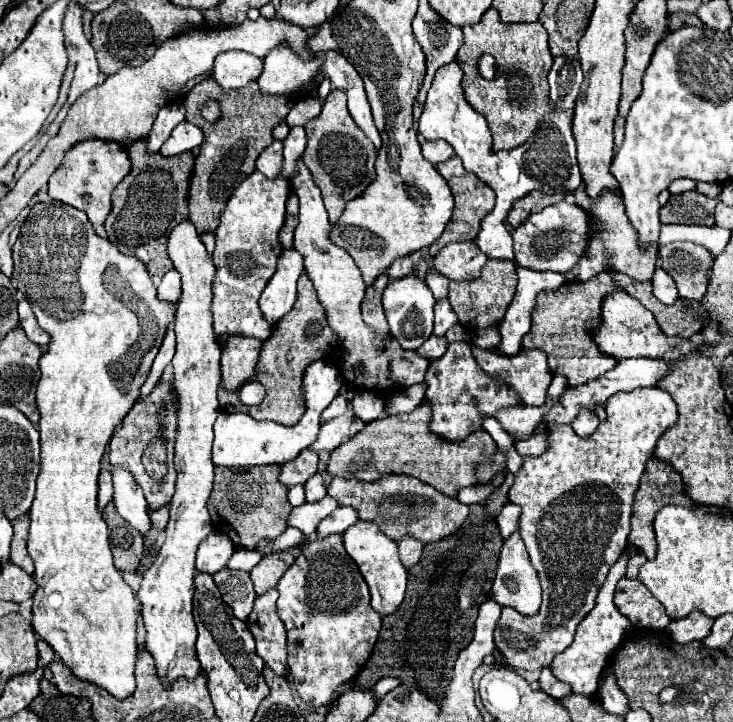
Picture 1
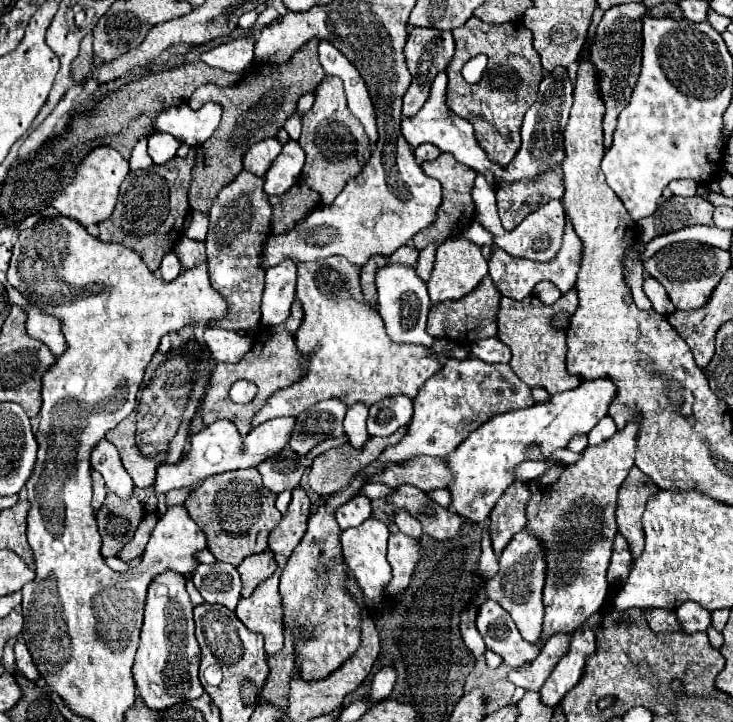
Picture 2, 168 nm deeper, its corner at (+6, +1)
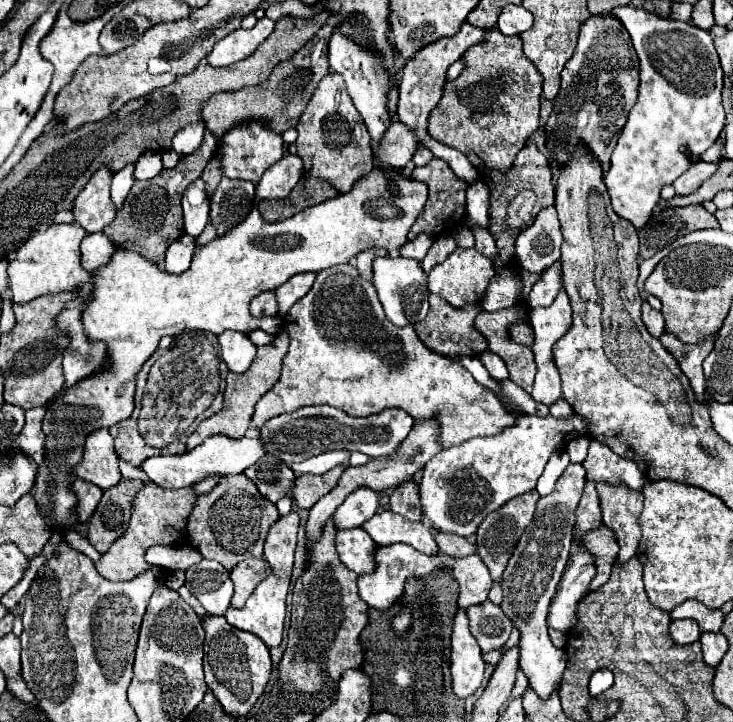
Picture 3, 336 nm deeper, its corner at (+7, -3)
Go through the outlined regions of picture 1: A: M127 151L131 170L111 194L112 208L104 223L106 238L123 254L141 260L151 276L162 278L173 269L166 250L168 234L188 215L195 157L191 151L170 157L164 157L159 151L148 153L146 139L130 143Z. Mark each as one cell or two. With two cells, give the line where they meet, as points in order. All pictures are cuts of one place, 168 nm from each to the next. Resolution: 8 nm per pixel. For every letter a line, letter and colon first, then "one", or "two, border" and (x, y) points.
A: one

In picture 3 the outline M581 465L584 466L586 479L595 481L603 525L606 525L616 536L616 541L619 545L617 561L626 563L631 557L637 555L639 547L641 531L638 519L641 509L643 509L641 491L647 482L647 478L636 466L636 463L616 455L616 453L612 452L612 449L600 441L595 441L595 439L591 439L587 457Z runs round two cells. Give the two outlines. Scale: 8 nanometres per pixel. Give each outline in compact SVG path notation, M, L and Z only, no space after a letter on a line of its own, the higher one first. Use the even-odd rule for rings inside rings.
M591 439L587 457L581 463L584 466L586 479L595 482L607 481L612 485L625 483L630 489L642 491L647 478L636 463L612 452L604 443Z
M607 481L595 482L596 491L599 495L599 503L601 507L602 522L608 529L614 532L619 551L617 561L626 563L631 557L637 555L641 531L639 527L639 516L643 509L643 495L635 489L625 486L625 483L617 483L612 485Z

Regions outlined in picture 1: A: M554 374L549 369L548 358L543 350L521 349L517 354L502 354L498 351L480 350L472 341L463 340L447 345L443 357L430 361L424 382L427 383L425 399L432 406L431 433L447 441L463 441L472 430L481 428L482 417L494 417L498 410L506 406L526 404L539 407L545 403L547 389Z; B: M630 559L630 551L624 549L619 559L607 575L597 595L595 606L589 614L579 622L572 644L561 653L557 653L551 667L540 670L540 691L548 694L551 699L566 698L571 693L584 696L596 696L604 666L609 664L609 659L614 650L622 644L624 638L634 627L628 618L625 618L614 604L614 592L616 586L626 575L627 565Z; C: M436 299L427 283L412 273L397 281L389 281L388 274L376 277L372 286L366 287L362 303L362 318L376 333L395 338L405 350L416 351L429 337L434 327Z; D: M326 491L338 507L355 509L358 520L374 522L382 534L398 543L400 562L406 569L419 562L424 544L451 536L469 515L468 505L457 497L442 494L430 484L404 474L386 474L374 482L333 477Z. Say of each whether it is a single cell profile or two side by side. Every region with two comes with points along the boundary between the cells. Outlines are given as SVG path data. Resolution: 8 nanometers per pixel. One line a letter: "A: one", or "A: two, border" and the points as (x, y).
A: two, border (472, 345), (472, 355), (476, 362), (492, 377), (502, 380), (522, 403)
B: two, border (550, 667), (551, 672), (560, 680), (565, 681), (570, 686), (572, 692)
C: two, border (389, 281), (382, 291), (381, 297), (389, 335)
D: two, border (398, 543), (402, 538), (410, 534), (423, 545)

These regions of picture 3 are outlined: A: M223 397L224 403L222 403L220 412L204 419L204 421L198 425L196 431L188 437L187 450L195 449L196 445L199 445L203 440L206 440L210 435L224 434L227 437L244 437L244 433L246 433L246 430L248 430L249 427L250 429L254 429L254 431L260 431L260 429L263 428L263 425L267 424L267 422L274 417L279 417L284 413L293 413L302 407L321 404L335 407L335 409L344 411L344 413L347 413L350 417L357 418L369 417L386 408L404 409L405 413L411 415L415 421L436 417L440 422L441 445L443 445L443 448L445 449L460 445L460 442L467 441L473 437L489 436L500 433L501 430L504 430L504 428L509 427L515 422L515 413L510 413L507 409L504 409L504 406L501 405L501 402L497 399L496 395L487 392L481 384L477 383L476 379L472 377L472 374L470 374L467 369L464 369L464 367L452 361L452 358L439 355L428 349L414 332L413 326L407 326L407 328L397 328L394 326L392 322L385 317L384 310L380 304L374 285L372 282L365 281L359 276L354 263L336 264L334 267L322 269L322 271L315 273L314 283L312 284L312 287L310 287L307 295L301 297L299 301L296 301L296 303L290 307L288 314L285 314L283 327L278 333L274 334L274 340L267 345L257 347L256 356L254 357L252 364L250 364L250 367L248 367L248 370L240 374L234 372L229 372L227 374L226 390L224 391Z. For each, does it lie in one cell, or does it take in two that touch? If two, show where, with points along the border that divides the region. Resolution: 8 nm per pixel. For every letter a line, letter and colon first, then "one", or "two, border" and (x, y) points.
A: two, border (283, 325), (289, 340), (287, 351), (281, 360), (279, 378), (255, 404), (249, 426)

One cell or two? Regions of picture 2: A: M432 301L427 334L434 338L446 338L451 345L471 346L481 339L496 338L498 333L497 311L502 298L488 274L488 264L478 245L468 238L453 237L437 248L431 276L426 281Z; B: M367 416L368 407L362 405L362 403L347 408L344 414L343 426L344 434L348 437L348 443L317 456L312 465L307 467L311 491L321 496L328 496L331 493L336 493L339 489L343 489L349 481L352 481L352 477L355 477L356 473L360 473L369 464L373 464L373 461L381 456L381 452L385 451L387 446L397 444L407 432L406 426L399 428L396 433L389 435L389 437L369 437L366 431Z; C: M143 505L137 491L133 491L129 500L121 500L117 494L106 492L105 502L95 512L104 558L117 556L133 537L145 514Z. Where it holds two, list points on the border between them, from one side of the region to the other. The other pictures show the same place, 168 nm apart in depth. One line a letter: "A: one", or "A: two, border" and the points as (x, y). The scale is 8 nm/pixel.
A: two, border (488, 274), (463, 296), (432, 303)
B: two, border (370, 438), (360, 448), (355, 448), (348, 443)
C: one

